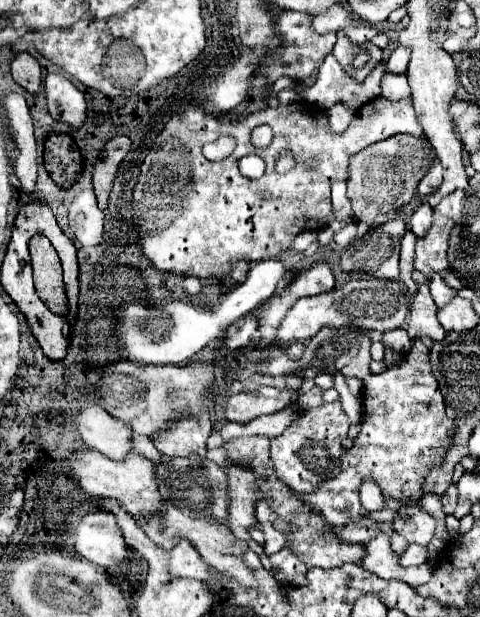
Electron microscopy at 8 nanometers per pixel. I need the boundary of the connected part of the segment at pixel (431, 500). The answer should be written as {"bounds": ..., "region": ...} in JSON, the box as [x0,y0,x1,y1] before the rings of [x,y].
{"bounds":[421,494,446,519],"region":[[[426,494],[421,498],[421,508],[434,518],[445,519],[446,515],[442,510],[441,497],[437,494]]]}

